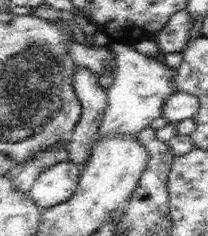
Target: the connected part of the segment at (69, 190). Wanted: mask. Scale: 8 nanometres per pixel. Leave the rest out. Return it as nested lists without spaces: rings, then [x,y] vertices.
[[[72,160],[47,169],[33,187],[33,199],[44,209],[69,202],[79,190],[84,169],[84,166]]]

